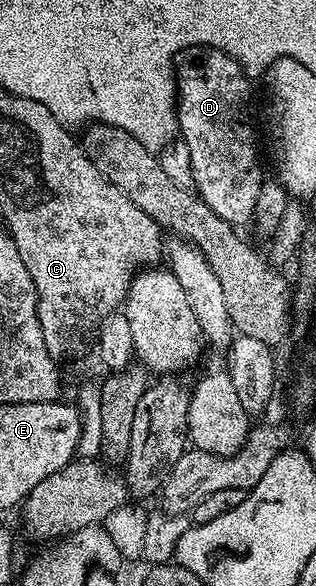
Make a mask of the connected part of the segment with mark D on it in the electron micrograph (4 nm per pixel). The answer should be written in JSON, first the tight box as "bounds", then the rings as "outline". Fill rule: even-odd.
{"bounds":[174,48,262,228],"outline":[[[211,48],[182,51],[174,69],[176,125],[179,137],[190,150],[195,193],[214,212],[218,212],[222,220],[237,228],[247,227],[252,220],[262,181],[256,134],[248,119],[248,105],[252,102],[249,75],[235,58]]]}

